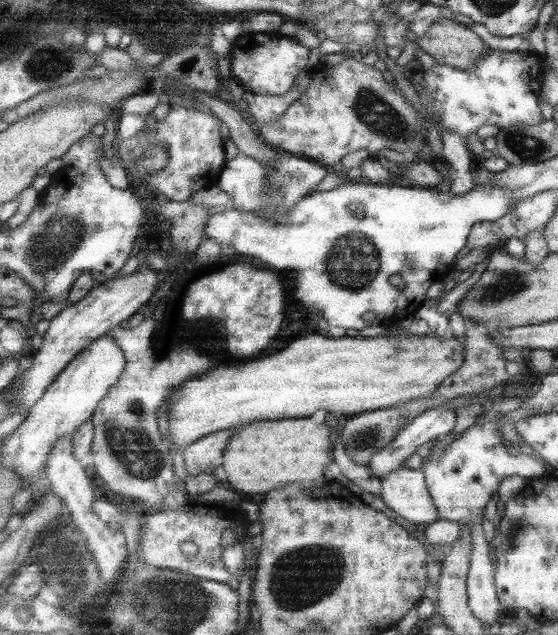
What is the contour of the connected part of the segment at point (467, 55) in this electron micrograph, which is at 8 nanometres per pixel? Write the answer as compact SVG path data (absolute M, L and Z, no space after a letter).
M444 17L416 43L436 62L454 69L472 69L474 63L485 57L488 47L467 25Z

